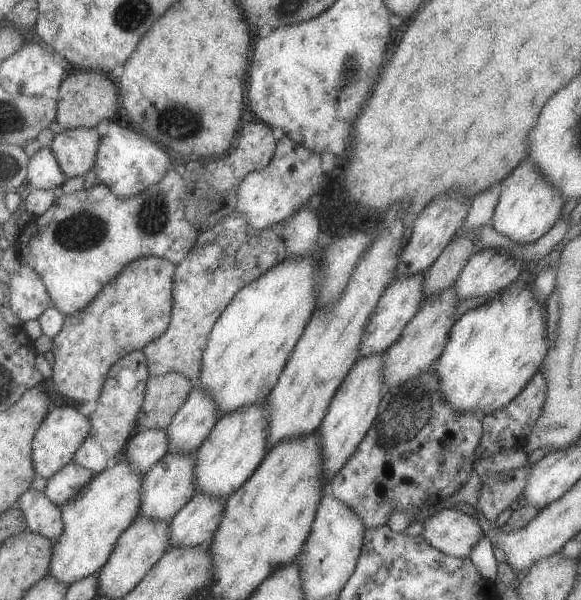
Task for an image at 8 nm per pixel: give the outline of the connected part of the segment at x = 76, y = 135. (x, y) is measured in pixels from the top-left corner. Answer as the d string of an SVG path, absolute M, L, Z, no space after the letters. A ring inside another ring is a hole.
M78 127L54 135L50 148L68 178L84 176L94 168L100 139L96 128Z

